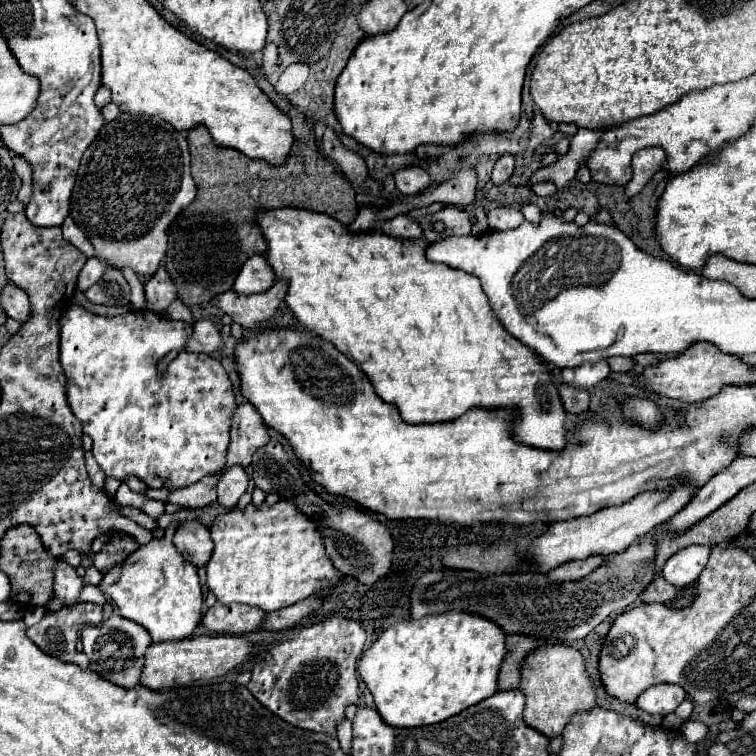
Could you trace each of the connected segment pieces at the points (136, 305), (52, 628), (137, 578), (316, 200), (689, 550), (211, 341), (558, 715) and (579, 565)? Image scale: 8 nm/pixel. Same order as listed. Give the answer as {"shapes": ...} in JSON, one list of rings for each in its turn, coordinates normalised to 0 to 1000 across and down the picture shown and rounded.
{"shapes":[[[[167,358],[164,364],[167,364],[167,369],[169,369],[172,380],[175,380],[175,409],[180,409],[180,411],[185,411],[185,409],[193,409],[193,390],[190,390],[190,377],[185,374],[183,364],[177,361],[177,366],[175,366],[169,358]]],[[[101,798],[95,803],[85,803],[85,806],[77,806],[77,808],[66,808],[56,816],[56,821],[45,829],[40,829],[34,835],[34,840],[66,869],[74,869],[79,874],[87,874],[87,877],[101,877],[103,882],[108,885],[116,885],[119,882],[119,874],[114,866],[103,864],[101,861],[101,848],[103,848],[103,840],[108,835],[111,827],[132,827],[135,824],[135,803],[127,800],[127,798]]],[[[228,690],[214,713],[204,710],[198,718],[185,721],[161,747],[151,747],[151,753],[140,755],[127,774],[132,784],[153,798],[161,816],[196,832],[204,851],[251,843],[267,816],[267,776],[259,750],[251,747],[228,718],[235,694],[235,690]]],[[[378,131],[360,136],[384,155],[389,176],[386,200],[373,218],[357,218],[349,210],[331,210],[312,197],[288,194],[270,165],[249,171],[246,184],[251,192],[254,234],[262,258],[225,300],[217,343],[225,366],[235,377],[238,396],[249,406],[275,401],[302,385],[320,348],[336,335],[349,335],[352,321],[339,298],[339,279],[402,274],[418,282],[431,282],[452,298],[466,295],[474,284],[468,247],[444,226],[437,210],[421,202],[415,173],[405,165],[402,152]]],[[[910,721],[910,724],[899,726],[897,731],[892,731],[881,742],[881,747],[876,753],[876,761],[892,776],[913,774],[915,769],[921,769],[926,763],[929,753],[937,745],[937,734],[939,734],[939,724]]],[[[259,425],[257,427],[257,446],[246,456],[249,464],[259,467],[283,467],[294,456],[291,435],[280,425]]],[[[728,851],[712,858],[712,864],[701,864],[696,869],[696,877],[690,882],[688,911],[696,919],[693,954],[725,978],[741,975],[762,943],[794,935],[788,909],[783,903],[780,890],[775,888],[770,864],[746,851]]],[[[788,734],[788,737],[778,737],[778,739],[770,739],[770,742],[751,742],[730,755],[722,758],[722,766],[725,769],[733,769],[733,771],[751,771],[751,769],[767,769],[770,763],[780,761],[788,750],[796,747],[796,737]]]]}

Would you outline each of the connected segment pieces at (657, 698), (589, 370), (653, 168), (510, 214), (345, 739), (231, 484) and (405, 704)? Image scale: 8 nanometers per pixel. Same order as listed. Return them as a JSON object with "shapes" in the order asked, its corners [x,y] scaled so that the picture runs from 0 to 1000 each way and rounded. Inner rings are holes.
{"shapes":[[[[873,903],[860,911],[854,911],[844,925],[841,933],[860,943],[860,946],[884,946],[892,943],[892,938],[905,927],[907,917],[902,909],[889,906],[889,903]]],[[[791,478],[791,480],[775,480],[759,488],[746,488],[743,491],[743,501],[757,509],[757,512],[767,512],[767,515],[780,515],[788,507],[794,507],[796,501],[802,501],[807,493],[807,485],[802,478]]],[[[857,194],[844,200],[836,208],[839,231],[828,245],[828,261],[841,258],[854,245],[854,239],[878,221],[878,216],[881,216],[881,200],[876,194]]],[[[659,274],[646,282],[646,298],[648,298],[648,303],[656,303],[656,306],[683,303],[685,298],[690,298],[690,292],[693,292],[693,284],[685,276]]],[[[460,951],[452,954],[452,959],[447,959],[447,980],[452,993],[463,999],[466,996],[466,956]]],[[[307,618],[299,623],[299,628],[294,628],[294,634],[288,636],[288,665],[296,668],[299,673],[312,671],[315,660],[325,652],[328,644],[328,628],[320,618]]],[[[582,811],[563,813],[558,819],[529,821],[513,829],[481,861],[474,888],[495,919],[497,938],[511,956],[521,962],[558,962],[582,956],[653,919],[653,901],[659,901],[659,880],[664,880],[664,869],[669,869],[669,837],[664,837],[653,821],[622,816],[622,811]]]]}

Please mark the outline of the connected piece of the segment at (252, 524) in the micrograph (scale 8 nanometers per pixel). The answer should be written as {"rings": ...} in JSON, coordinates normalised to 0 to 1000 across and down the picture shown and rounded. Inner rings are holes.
{"rings":[[[370,663],[360,671],[352,665],[344,671],[331,665],[325,673],[312,671],[299,676],[283,687],[278,705],[283,716],[283,731],[272,747],[272,771],[286,792],[296,800],[325,798],[349,811],[357,811],[415,787],[431,769],[442,766],[442,771],[447,771],[452,766],[452,758],[442,753],[429,731],[429,718],[418,702],[418,692],[399,684],[399,679],[381,663]]]}

